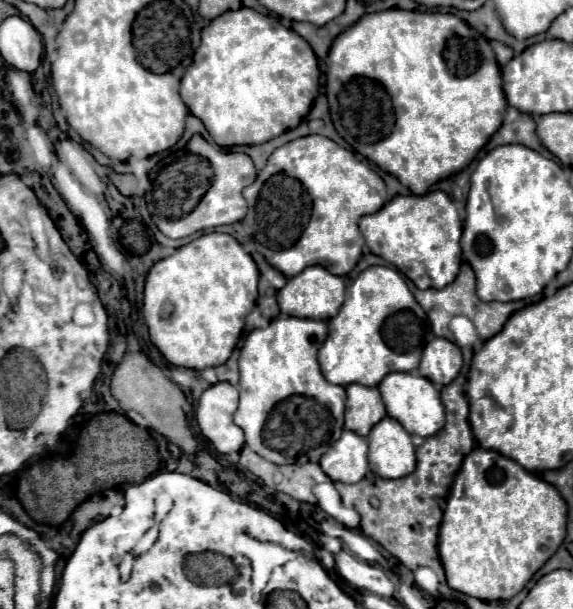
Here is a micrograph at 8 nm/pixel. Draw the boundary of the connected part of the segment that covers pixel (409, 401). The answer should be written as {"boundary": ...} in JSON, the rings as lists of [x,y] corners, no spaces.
{"boundary":[[[391,372],[387,374],[381,384],[379,392],[383,396],[383,404],[387,408],[387,416],[395,418],[409,434],[417,434],[421,438],[437,434],[445,426],[445,408],[439,398],[439,390],[429,384],[417,372]]]}

